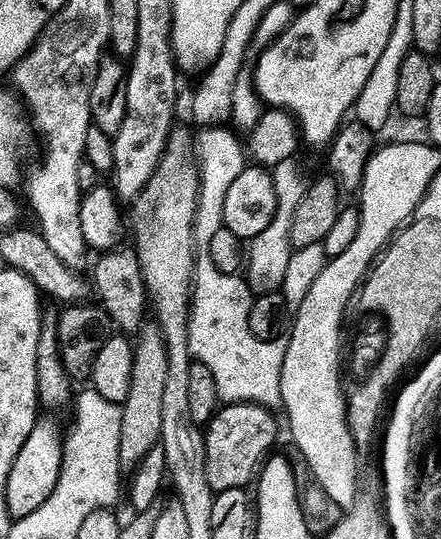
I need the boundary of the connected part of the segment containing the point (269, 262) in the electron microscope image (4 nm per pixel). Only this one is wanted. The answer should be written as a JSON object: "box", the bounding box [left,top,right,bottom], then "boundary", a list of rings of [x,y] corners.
{"box":[247,159,307,294],"boundary":[[[290,159],[272,166],[271,172],[277,200],[275,215],[271,223],[267,223],[266,229],[259,231],[259,235],[255,235],[247,245],[247,269],[249,265],[247,285],[254,294],[280,290],[283,279],[287,275],[287,263],[291,263],[294,250],[291,243],[291,219],[295,216],[295,207],[299,207],[299,199],[303,199],[307,184],[306,178],[301,178],[301,169],[295,162],[296,160]]]}

